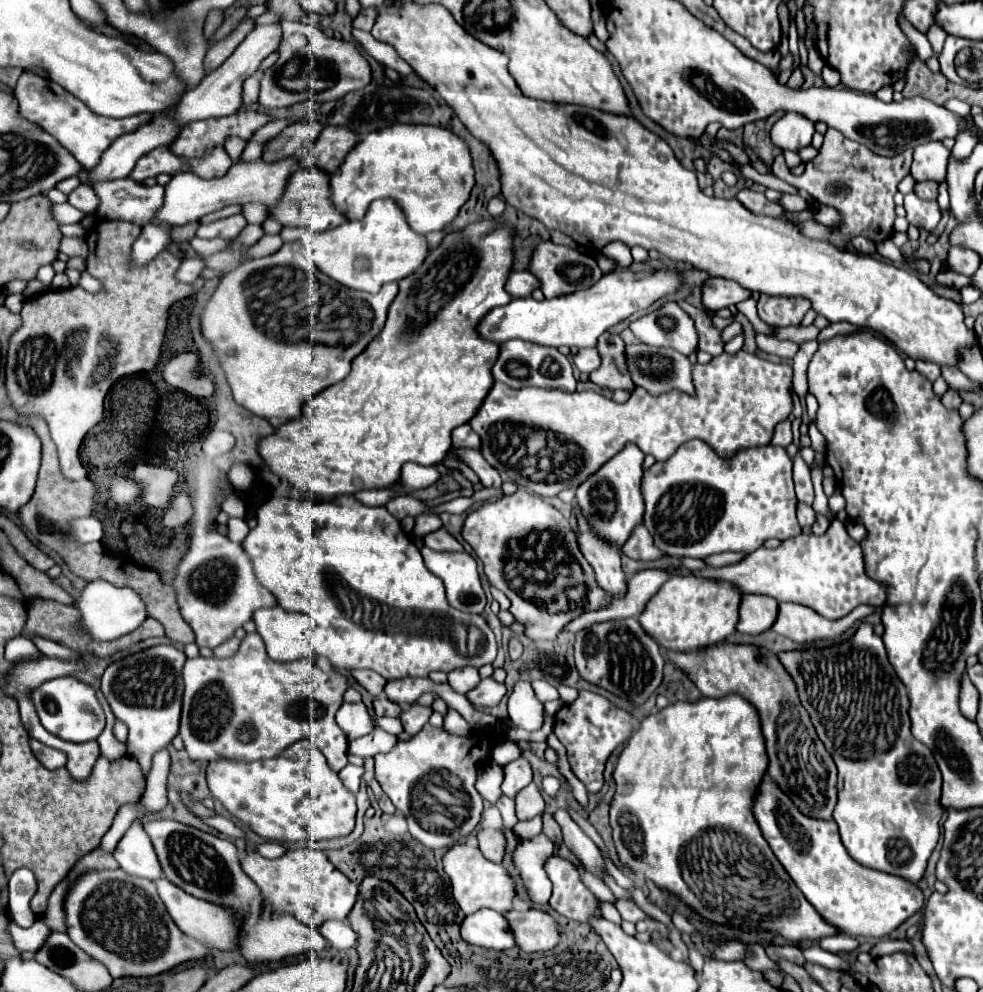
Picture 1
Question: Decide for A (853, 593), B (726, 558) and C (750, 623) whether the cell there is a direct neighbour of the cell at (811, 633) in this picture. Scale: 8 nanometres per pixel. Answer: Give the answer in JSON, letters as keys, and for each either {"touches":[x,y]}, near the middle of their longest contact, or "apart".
{"A":{"touches":[823,615]},"B":"apart","C":{"touches":[776,615]}}

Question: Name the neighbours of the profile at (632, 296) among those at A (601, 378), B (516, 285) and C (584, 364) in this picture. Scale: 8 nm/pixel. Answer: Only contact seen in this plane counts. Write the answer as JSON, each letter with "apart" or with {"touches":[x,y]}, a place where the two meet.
{"A":{"touches":[599,337]},"B":{"touches":[521,297]},"C":{"touches":[584,348]}}

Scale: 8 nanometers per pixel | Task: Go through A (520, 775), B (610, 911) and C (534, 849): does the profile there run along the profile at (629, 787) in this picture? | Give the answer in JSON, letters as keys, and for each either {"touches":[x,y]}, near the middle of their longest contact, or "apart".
{"A":"apart","B":"apart","C":"apart"}

